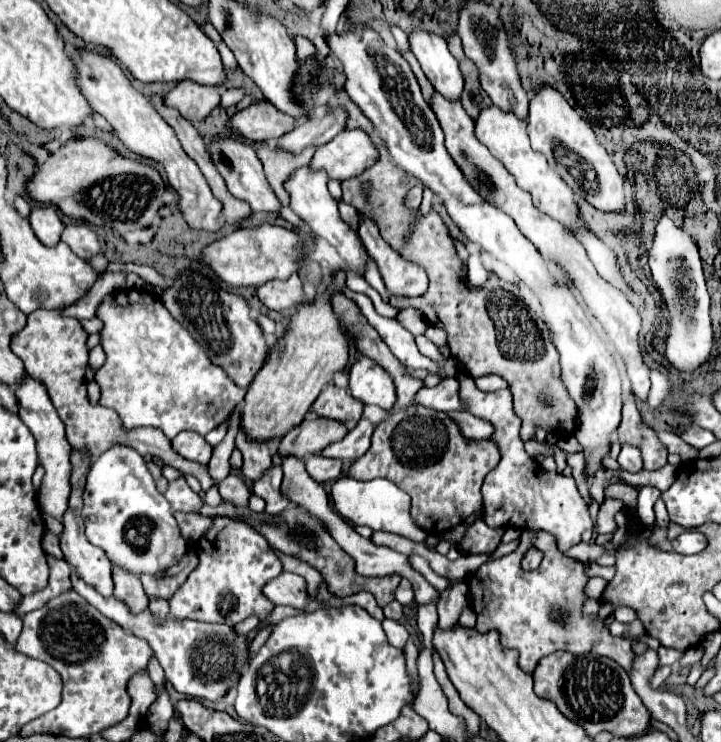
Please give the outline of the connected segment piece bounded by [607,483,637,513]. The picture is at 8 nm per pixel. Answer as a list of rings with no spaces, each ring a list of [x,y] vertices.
[[[615,483],[615,485],[609,485],[607,495],[609,495],[609,497],[617,497],[617,499],[621,499],[623,505],[633,513],[633,509],[635,509],[635,501],[637,501],[637,489],[635,489],[635,487],[625,485],[625,483]]]

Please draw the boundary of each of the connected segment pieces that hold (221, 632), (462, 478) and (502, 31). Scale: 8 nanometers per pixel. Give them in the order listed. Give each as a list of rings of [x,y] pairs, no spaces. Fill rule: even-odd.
[[[71,571],[71,583],[75,591],[85,597],[93,607],[97,607],[103,615],[107,615],[111,621],[121,625],[125,631],[133,633],[135,637],[145,639],[151,649],[155,651],[167,681],[173,683],[173,687],[189,697],[195,699],[209,699],[209,701],[221,701],[227,697],[229,691],[235,689],[235,683],[239,683],[239,675],[249,665],[249,635],[239,635],[233,625],[225,623],[199,623],[195,619],[175,619],[165,617],[157,619],[149,607],[139,611],[139,615],[131,615],[127,611],[127,603],[111,597],[99,595],[95,587],[89,587],[89,583],[83,583],[75,571]]]
[[[337,293],[333,295],[333,309],[345,325],[349,337],[355,341],[357,349],[389,371],[397,389],[395,407],[387,411],[387,417],[375,427],[369,451],[353,463],[349,477],[357,481],[371,481],[375,477],[389,479],[401,489],[407,489],[411,495],[411,513],[427,533],[449,531],[483,505],[481,483],[485,475],[497,467],[499,449],[491,441],[467,439],[459,427],[451,423],[447,413],[415,405],[415,395],[425,387],[423,379],[411,377],[405,371],[379,333],[365,321],[355,301]]]
[[[467,1],[459,11],[457,35],[463,41],[463,51],[467,53],[467,59],[471,59],[479,69],[479,83],[483,91],[491,97],[491,101],[503,111],[515,111],[519,119],[525,119],[529,97],[527,91],[521,87],[515,51],[511,49],[511,41],[501,19],[501,13],[485,1]]]

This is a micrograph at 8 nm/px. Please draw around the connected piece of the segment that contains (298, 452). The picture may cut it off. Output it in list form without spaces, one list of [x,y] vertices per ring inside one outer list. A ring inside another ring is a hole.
[[[313,419],[303,421],[299,427],[293,427],[279,443],[279,453],[295,455],[303,459],[305,455],[315,455],[323,451],[329,443],[343,439],[347,435],[347,427],[333,419]]]

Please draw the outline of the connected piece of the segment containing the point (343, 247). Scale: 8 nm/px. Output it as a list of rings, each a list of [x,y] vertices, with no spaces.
[[[307,165],[299,167],[283,183],[285,191],[289,193],[289,207],[301,217],[301,221],[305,221],[311,227],[311,231],[315,235],[327,239],[332,246],[337,247],[337,251],[345,259],[346,265],[363,269],[363,265],[367,261],[367,253],[361,249],[361,245],[357,241],[357,235],[339,217],[337,203],[331,197],[329,189],[327,189],[327,183],[329,183],[329,179],[327,179],[327,175],[323,175],[323,171],[311,171],[311,167],[307,167]]]

